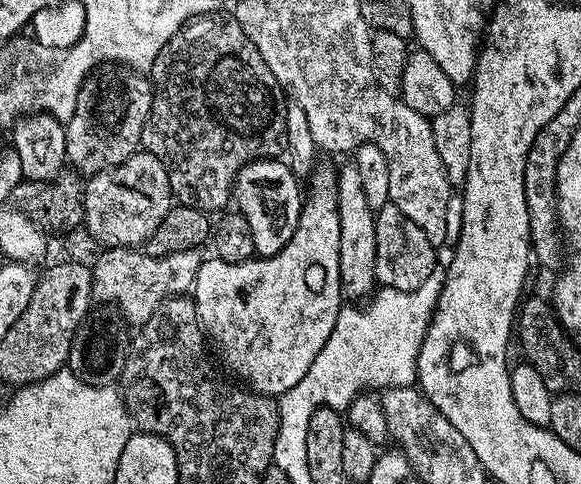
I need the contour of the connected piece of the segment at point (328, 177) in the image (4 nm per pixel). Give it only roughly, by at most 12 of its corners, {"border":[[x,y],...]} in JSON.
{"border":[[337,170],[270,258],[209,256],[197,320],[252,393],[286,394],[343,305]]}

